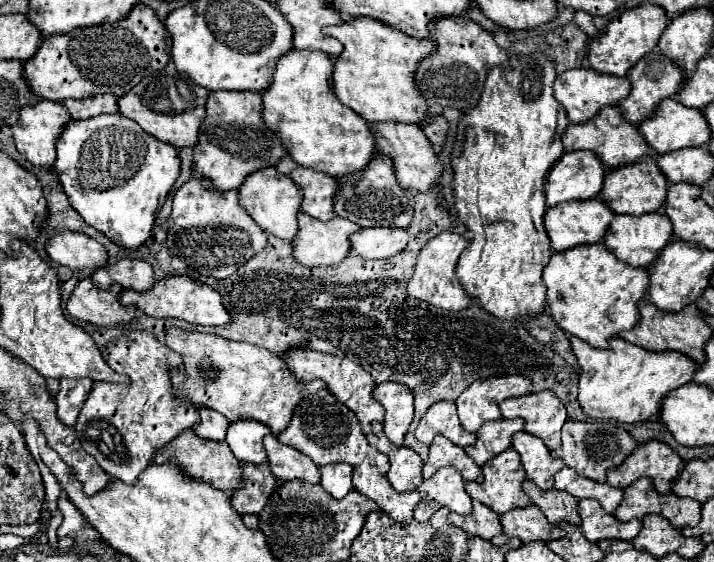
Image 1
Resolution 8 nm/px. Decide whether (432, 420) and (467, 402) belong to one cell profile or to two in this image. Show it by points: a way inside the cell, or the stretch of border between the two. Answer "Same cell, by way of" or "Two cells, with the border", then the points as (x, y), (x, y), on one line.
Two cells, with the border (455, 401), (460, 424), (464, 427), (464, 430), (467, 430), (471, 433), (476, 433)

